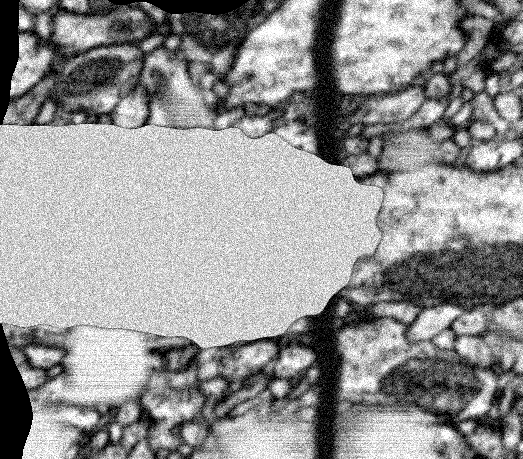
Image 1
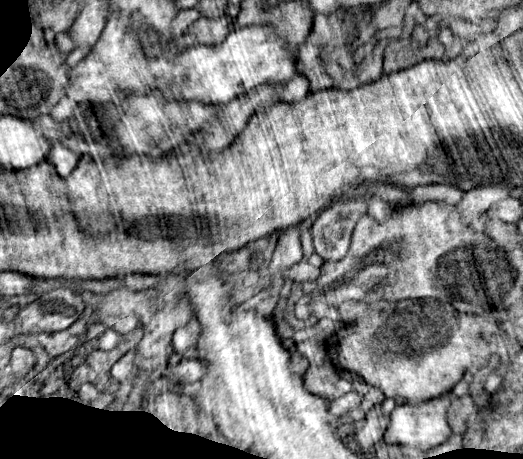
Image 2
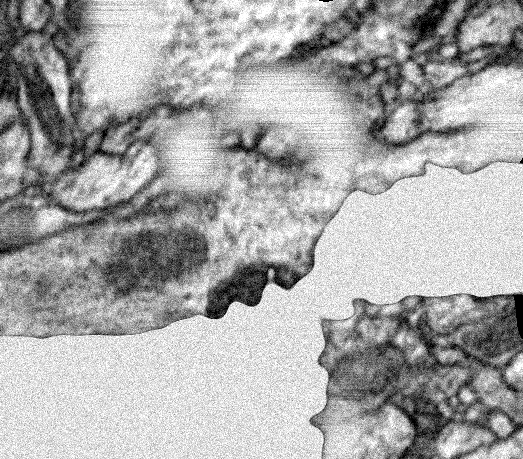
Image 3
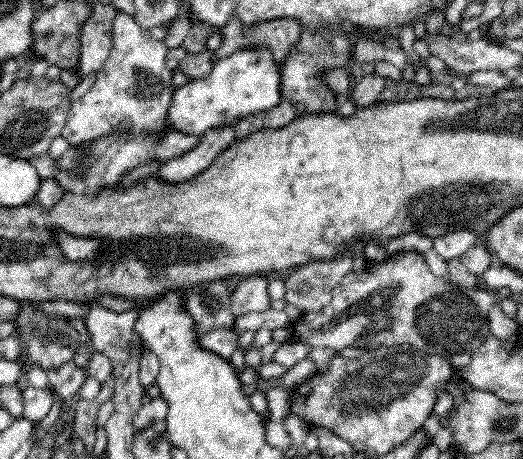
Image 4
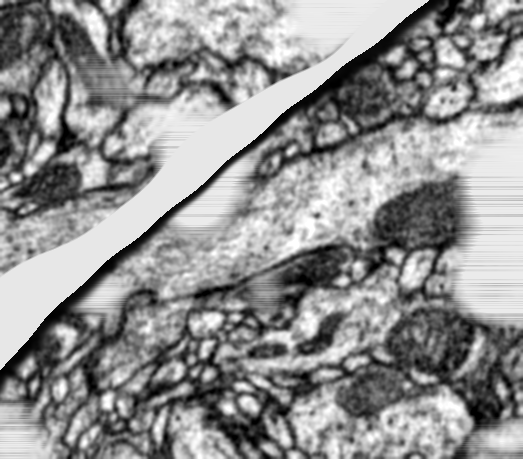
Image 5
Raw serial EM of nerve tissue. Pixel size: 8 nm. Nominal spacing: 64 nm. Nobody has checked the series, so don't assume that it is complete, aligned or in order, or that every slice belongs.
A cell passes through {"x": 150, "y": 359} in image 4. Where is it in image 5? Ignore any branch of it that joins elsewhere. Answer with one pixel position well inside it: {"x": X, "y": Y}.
{"x": 125, "y": 406}

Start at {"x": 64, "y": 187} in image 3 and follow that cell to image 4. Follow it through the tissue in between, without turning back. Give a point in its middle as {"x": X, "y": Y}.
{"x": 247, "y": 81}

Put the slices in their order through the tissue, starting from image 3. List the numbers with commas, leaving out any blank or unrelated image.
3, 5, 1, 2, 4

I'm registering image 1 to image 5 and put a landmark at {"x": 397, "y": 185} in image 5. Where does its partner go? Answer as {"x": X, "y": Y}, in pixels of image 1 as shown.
{"x": 420, "y": 240}

